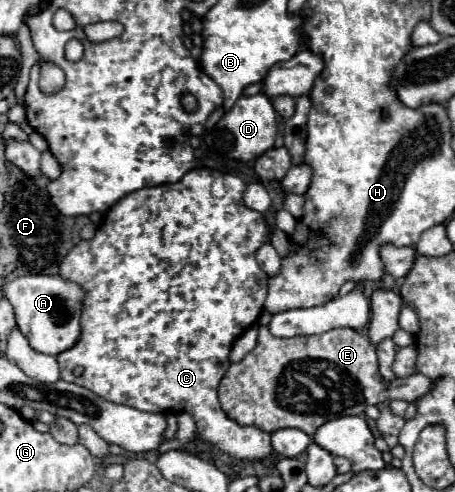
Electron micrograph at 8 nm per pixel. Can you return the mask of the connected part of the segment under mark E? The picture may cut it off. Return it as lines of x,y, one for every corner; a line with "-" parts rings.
267,326
259,328
257,346
237,364
231,364
227,374
219,384
219,402
229,418
243,426
257,426
265,432
277,432
283,428
299,428
309,436
315,434
319,426
341,416
361,416
369,404
389,404
391,400
413,402
415,398
429,392
433,382
421,374
411,374
407,378
395,378
391,382
383,380
377,364
377,348
369,342
365,334
349,328
329,330
319,336
295,336
295,338
275,338
269,334

